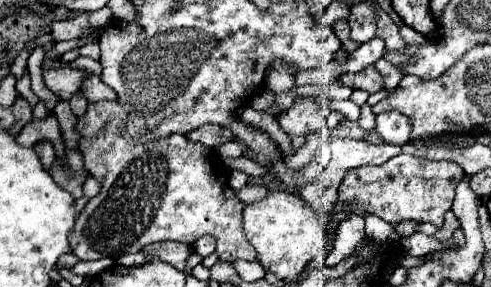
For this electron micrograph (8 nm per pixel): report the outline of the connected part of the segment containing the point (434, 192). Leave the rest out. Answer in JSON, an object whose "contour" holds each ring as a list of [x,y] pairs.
{"contour":[[[399,154],[381,166],[353,168],[339,186],[339,202],[345,206],[341,214],[329,216],[329,232],[337,232],[339,224],[349,216],[375,214],[389,224],[397,222],[431,222],[441,228],[445,210],[450,210],[455,197],[455,184],[463,178],[463,168],[455,162],[431,162],[411,154]]]}

